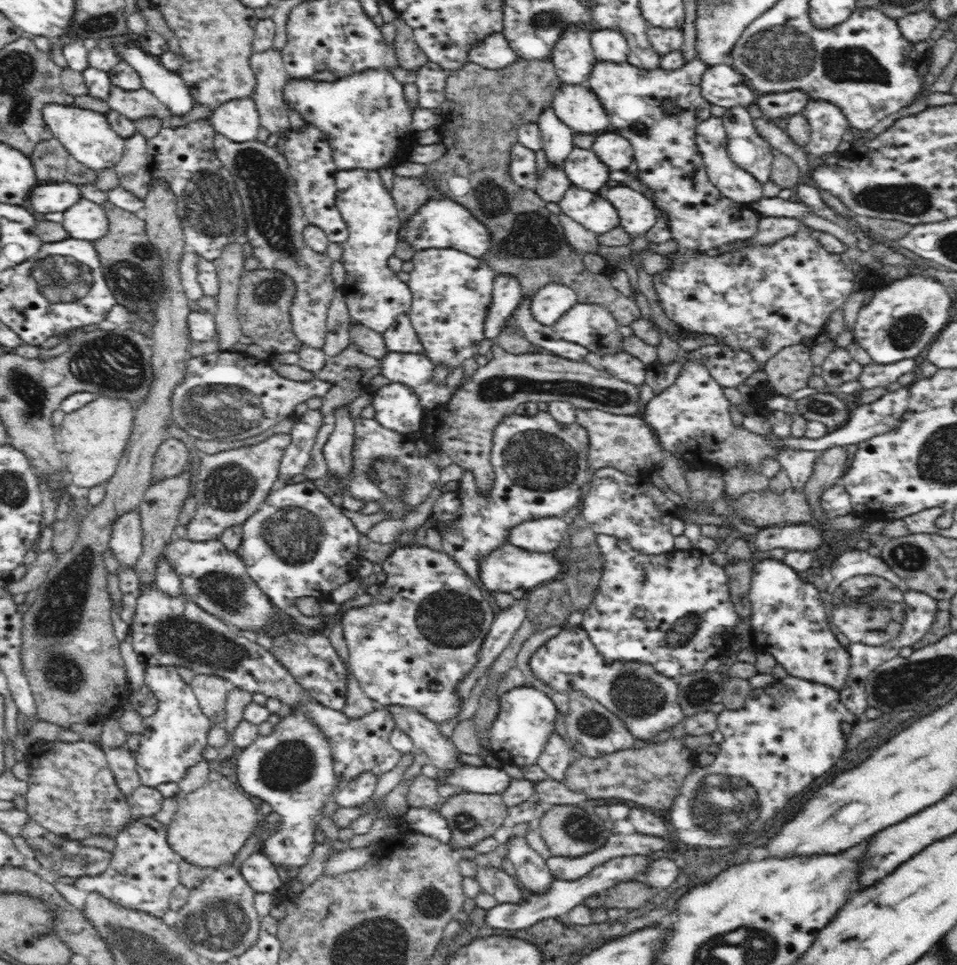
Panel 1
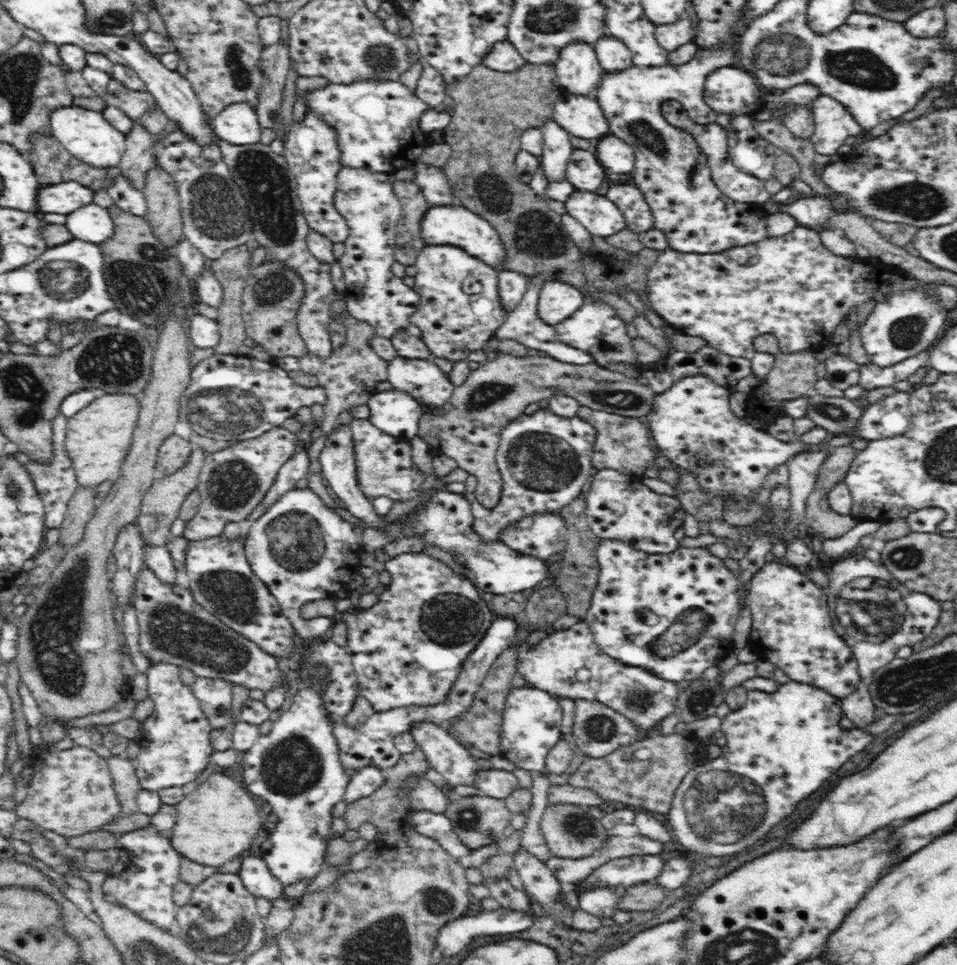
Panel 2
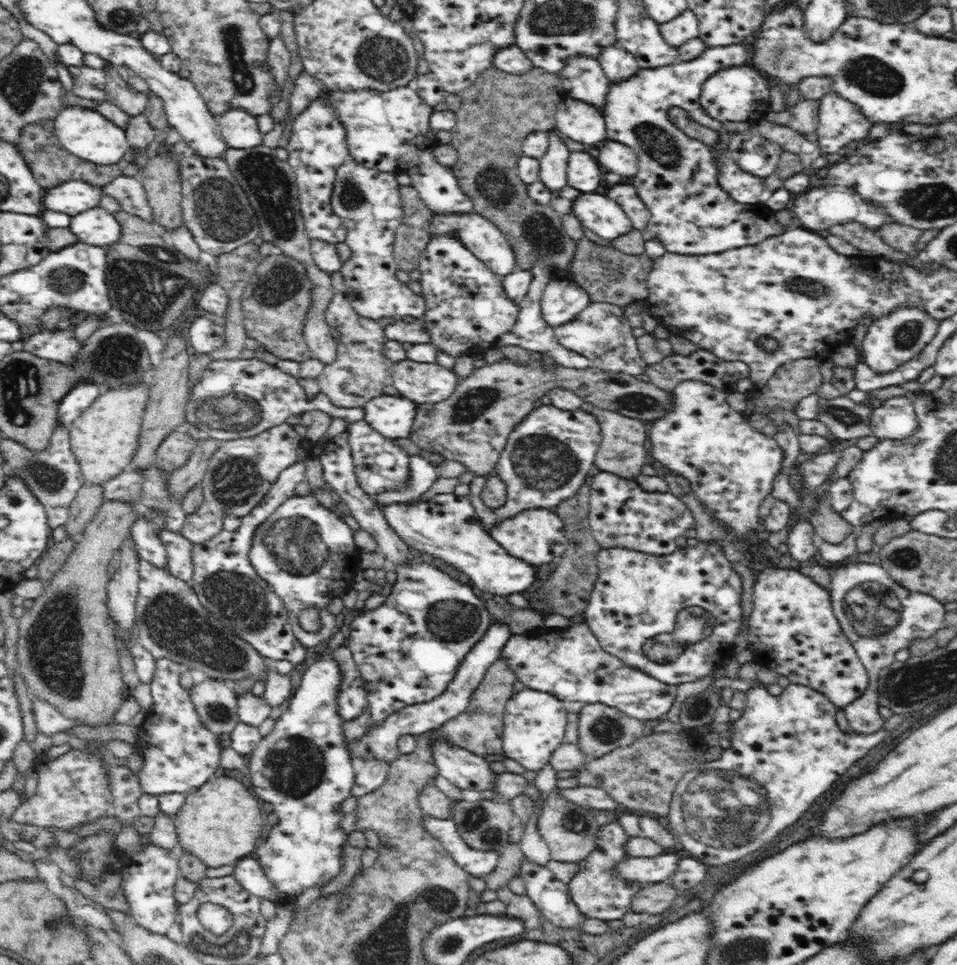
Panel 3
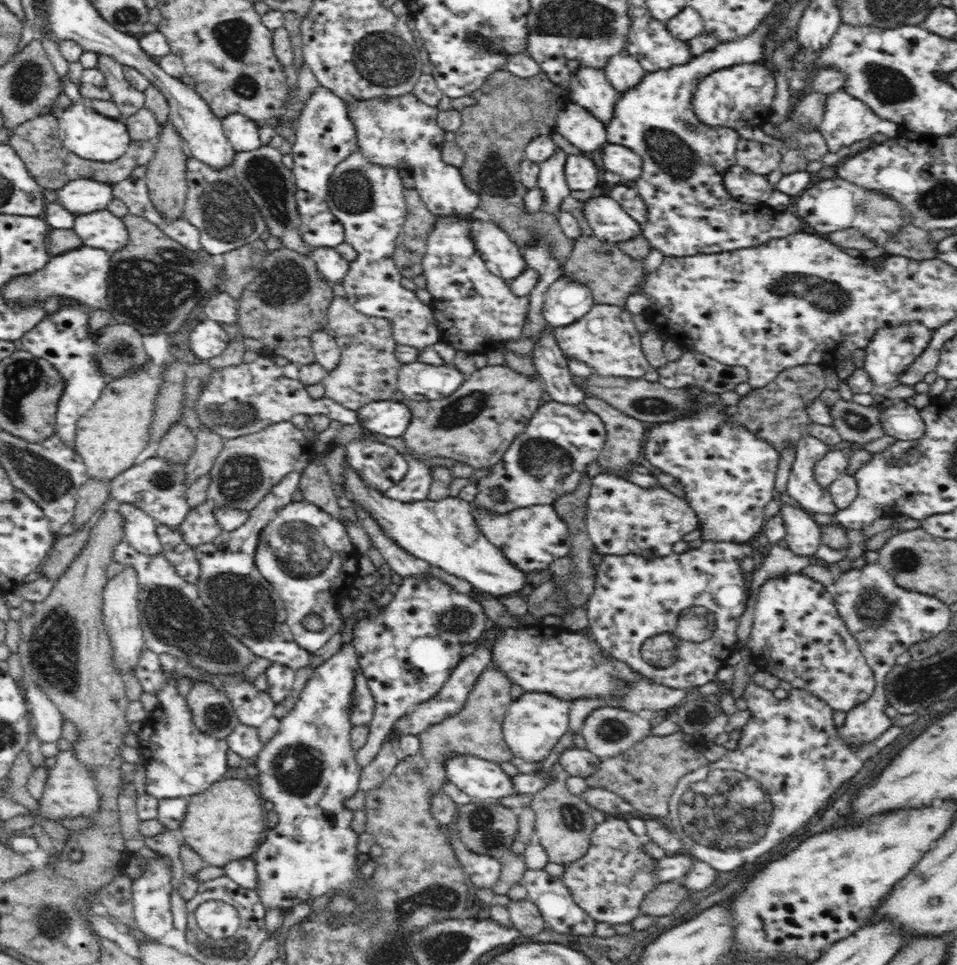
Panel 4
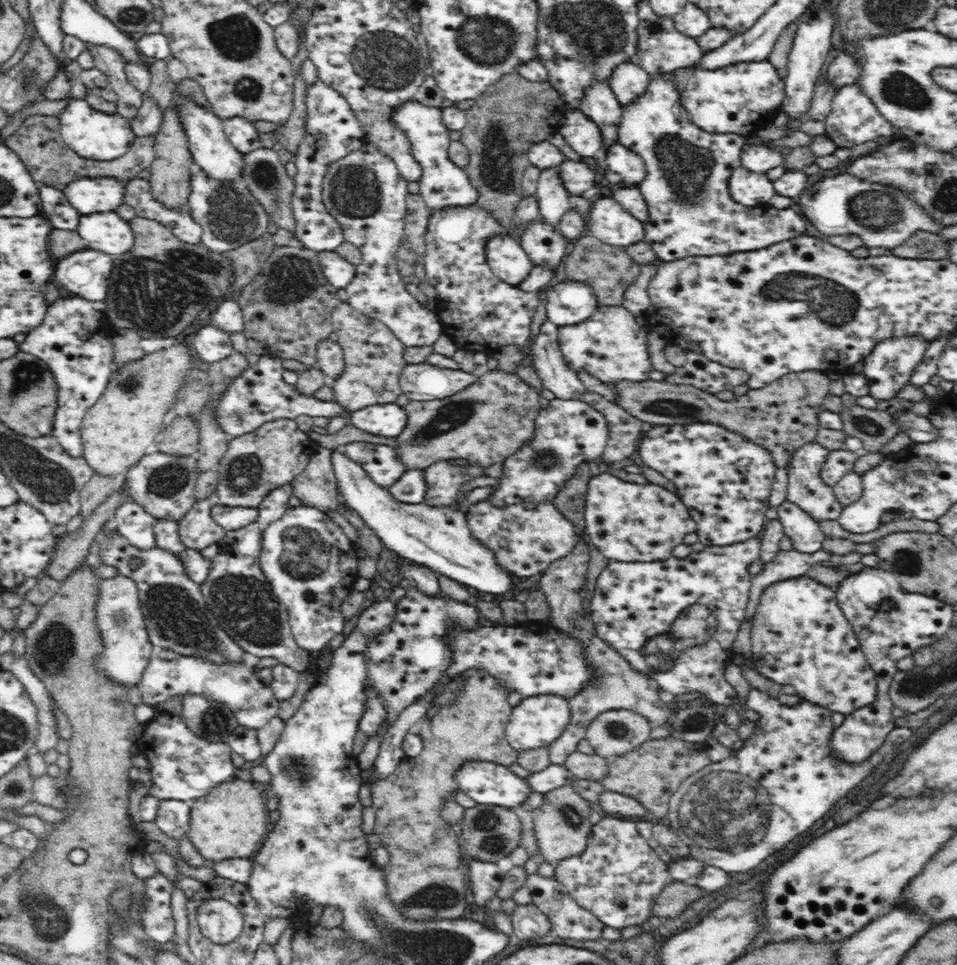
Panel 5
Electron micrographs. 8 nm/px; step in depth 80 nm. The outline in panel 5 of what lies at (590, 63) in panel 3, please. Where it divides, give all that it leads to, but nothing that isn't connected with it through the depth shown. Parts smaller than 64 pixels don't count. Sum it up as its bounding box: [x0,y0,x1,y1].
[581,80,622,150]

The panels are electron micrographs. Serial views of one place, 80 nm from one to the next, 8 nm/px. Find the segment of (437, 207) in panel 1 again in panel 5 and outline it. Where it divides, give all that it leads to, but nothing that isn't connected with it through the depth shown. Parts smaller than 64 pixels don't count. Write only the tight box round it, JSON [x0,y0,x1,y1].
[485,235,533,287]

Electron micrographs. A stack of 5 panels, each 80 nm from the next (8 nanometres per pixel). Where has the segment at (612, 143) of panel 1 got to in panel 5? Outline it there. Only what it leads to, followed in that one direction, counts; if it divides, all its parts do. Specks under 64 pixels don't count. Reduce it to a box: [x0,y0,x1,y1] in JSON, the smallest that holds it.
[601,145,646,185]

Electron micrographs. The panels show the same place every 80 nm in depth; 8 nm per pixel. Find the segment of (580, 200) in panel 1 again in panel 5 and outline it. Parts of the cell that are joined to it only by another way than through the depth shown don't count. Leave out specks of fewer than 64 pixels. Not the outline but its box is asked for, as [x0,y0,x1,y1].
[588,196,645,246]

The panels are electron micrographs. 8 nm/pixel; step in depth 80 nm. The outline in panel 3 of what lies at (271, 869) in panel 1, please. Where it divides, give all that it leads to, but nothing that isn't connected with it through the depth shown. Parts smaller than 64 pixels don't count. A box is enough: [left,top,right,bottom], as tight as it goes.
[233,856,275,902]

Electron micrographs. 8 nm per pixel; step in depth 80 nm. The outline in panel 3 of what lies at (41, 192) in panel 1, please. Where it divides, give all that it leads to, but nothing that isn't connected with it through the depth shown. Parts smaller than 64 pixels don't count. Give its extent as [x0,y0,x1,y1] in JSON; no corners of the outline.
[44,179,102,216]

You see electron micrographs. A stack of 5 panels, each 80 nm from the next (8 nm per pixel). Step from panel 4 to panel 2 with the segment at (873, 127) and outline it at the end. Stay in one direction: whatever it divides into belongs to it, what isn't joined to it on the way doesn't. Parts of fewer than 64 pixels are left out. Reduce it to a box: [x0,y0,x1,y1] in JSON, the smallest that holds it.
[809,95,863,154]

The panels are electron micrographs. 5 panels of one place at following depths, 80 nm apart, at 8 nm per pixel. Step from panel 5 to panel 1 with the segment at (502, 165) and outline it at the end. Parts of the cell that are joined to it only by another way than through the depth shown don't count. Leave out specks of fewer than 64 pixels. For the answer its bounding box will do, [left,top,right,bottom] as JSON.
[427,57,643,326]

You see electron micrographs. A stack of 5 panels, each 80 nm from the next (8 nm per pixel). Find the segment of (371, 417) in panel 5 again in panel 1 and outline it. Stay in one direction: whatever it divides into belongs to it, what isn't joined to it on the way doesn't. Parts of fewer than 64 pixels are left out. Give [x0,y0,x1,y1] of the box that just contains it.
[371,382,422,436]

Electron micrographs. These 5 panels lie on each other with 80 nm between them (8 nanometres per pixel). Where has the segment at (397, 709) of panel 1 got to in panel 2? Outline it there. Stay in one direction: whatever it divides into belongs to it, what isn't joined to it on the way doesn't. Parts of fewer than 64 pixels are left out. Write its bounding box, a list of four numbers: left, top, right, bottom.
[408,721,479,787]

